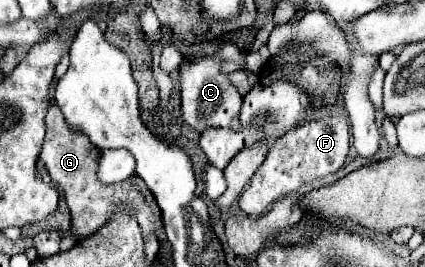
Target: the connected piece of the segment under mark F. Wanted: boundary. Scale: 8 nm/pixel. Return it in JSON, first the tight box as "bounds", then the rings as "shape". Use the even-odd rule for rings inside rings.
{"bounds":[239,115,347,215],"shape":[[[333,115],[303,123],[301,127],[277,139],[275,145],[269,149],[263,165],[255,171],[249,187],[243,191],[239,199],[241,211],[247,215],[263,215],[263,211],[269,211],[269,207],[285,195],[295,193],[303,185],[317,181],[319,177],[323,177],[323,173],[335,173],[345,163],[347,135],[347,119],[343,115]]]}

